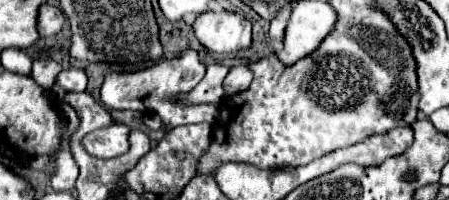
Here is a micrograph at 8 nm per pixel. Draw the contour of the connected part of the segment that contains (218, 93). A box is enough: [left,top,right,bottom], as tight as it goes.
[180,63,228,105]

